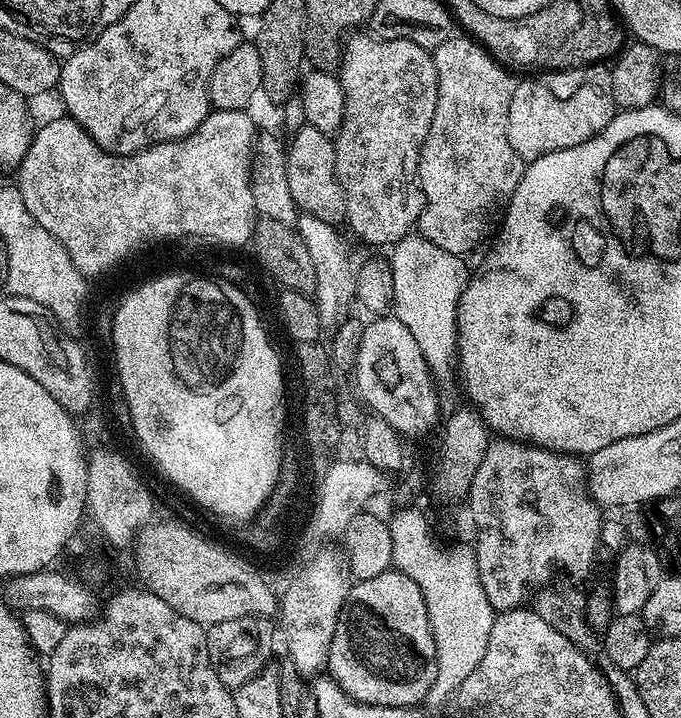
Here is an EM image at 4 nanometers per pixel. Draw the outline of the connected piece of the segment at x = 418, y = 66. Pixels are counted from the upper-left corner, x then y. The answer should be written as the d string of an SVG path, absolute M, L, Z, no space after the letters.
M367 34L368 36L352 36L349 35L347 37L348 45L346 43L342 48L342 55L339 61L339 69L338 69L338 79L340 82L340 86L344 91L344 120L340 124L340 129L335 133L334 143L336 145L336 177L338 178L338 182L342 186L342 190L344 191L344 197L346 198L346 214L344 215L344 219L346 221L347 227L352 227L352 232L357 236L360 240L365 240L368 244L385 244L385 246L391 246L399 242L401 238L409 235L417 227L420 215L422 214L422 210L424 209L424 191L420 189L420 182L418 179L418 162L420 161L420 151L422 150L422 146L426 142L426 134L430 130L430 122L434 118L434 106L438 102L438 94L436 93L436 67L434 66L434 62L432 61L432 52L427 48L423 48L422 46L418 46L414 42L410 42L409 40L381 40L379 36L375 34Z

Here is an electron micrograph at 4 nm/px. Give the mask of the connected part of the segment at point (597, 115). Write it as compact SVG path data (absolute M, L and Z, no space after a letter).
M611 75L596 76L588 80L573 96L555 96L536 78L519 81L510 98L508 115L508 137L510 146L526 162L554 154L554 150L566 150L594 138L616 117L618 111L614 102Z

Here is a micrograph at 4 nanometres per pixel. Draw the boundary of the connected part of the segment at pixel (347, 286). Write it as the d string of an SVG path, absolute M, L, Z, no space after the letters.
M301 213L297 217L294 227L304 241L306 250L309 251L310 262L316 273L316 286L313 295L322 329L326 332L334 332L351 317L350 310L356 302L354 264L350 262L348 250L341 236L337 234L339 231L335 225L325 224L314 215Z

